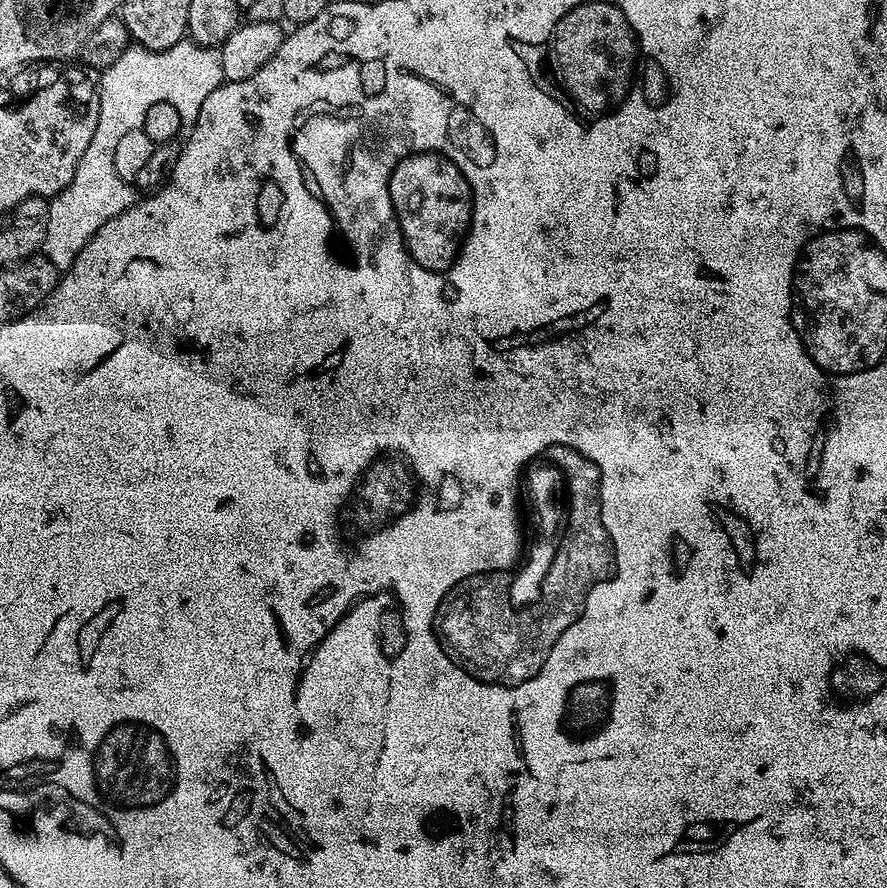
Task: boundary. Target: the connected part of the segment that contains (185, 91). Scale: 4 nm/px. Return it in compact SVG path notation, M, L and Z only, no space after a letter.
M188 38L157 52L149 48L129 46L122 54L118 54L118 58L109 68L99 73L100 101L98 127L94 130L94 138L90 138L90 146L86 146L86 154L82 154L82 162L78 162L78 170L74 172L70 186L66 186L57 196L48 200L50 222L46 222L46 238L42 252L50 262L54 262L56 268L66 270L72 265L78 254L82 254L86 244L102 230L102 226L106 226L110 218L118 218L118 214L125 212L138 199L137 189L129 181L118 178L118 170L114 170L114 153L118 141L129 130L143 128L146 122L146 110L150 110L150 106L158 102L170 102L170 106L179 108L181 113L195 114L202 110L202 102L206 102L206 98L210 98L216 87L223 83L225 78L222 74L222 58L219 51L194 44Z

